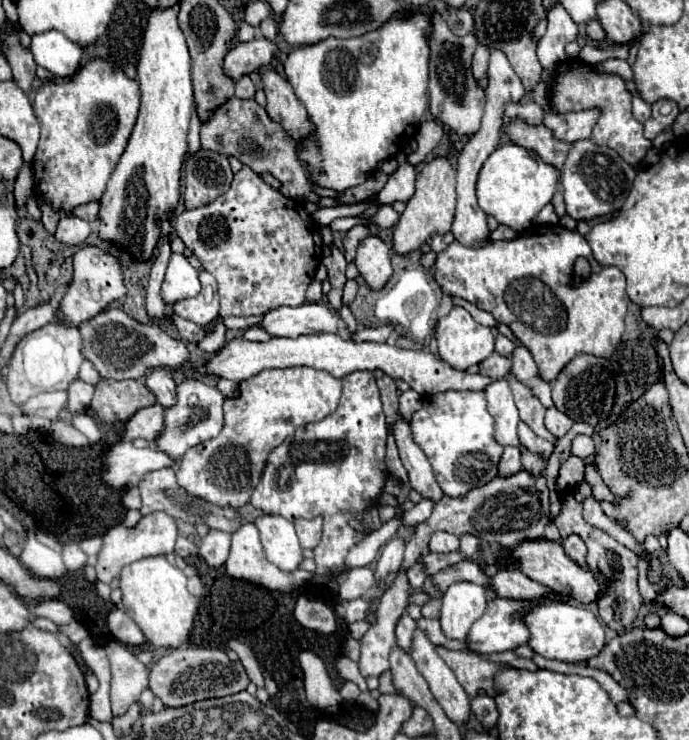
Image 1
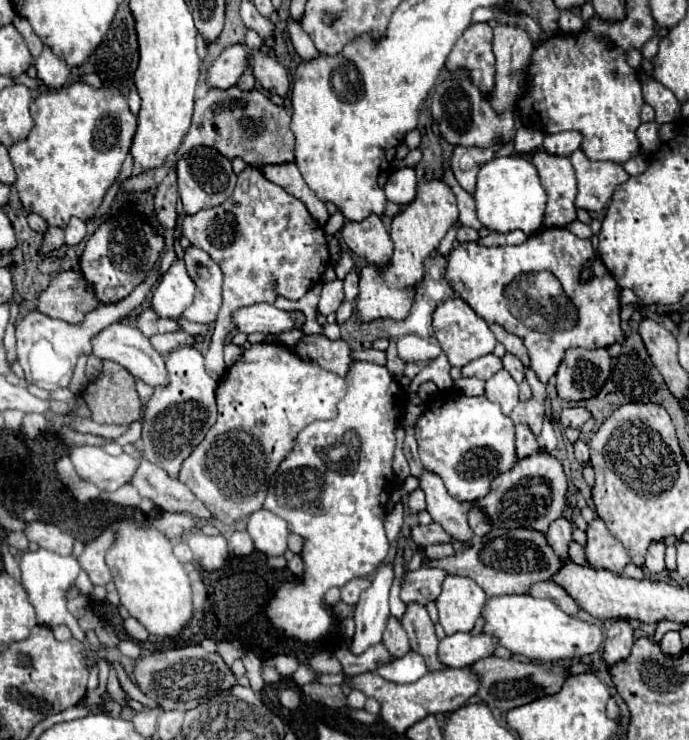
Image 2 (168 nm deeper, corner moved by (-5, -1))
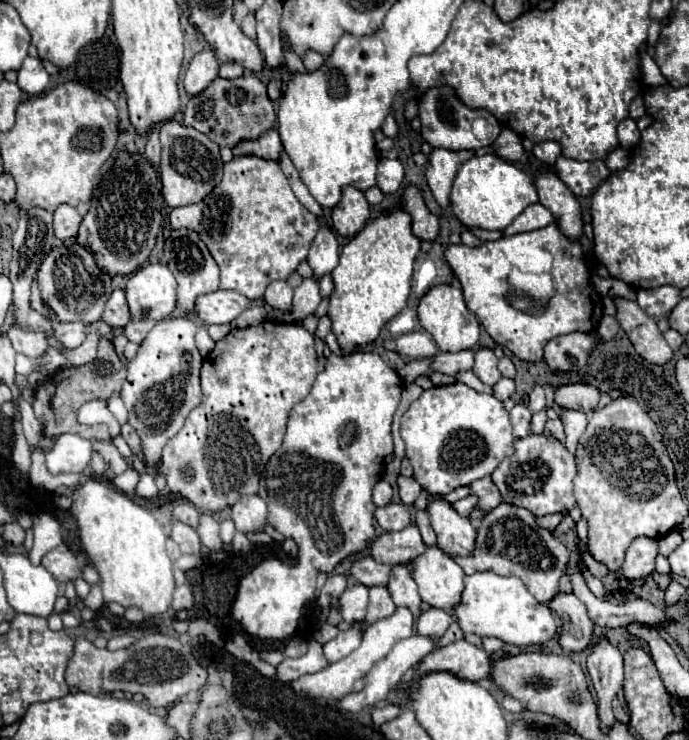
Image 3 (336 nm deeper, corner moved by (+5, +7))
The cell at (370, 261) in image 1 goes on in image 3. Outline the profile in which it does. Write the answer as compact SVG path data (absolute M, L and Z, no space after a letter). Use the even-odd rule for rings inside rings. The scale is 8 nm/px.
M348 186L342 192L342 202L338 206L334 206L330 218L332 218L332 228L340 236L352 238L370 220L370 204L366 202L366 198L360 190Z

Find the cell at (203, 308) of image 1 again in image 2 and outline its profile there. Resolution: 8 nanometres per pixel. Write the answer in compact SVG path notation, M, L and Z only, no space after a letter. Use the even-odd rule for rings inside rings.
M192 244L184 250L184 264L196 284L196 296L182 316L190 322L212 324L222 306L222 270L208 252Z

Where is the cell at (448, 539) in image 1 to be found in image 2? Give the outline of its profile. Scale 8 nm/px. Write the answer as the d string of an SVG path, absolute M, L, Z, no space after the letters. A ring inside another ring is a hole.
M432 522L428 526L422 526L422 524L414 526L410 530L410 538L422 548L426 548L430 544L438 544L438 542L452 542L452 538L436 522Z

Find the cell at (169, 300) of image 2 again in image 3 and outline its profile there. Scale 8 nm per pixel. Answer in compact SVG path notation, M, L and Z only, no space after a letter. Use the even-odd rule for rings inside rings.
M164 262L148 264L130 274L126 300L132 320L164 320L176 308L176 278Z

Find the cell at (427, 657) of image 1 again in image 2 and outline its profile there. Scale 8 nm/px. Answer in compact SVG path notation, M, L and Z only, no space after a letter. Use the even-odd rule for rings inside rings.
M408 602L404 618L402 618L402 626L408 632L410 648L426 658L430 670L444 668L438 662L438 656L436 656L438 638L434 634L434 624L432 624L432 620L428 616L426 606L422 606L418 602Z

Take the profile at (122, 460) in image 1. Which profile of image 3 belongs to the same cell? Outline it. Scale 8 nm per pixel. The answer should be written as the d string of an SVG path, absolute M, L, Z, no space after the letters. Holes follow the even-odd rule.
M60 434L56 438L56 446L46 454L46 466L52 474L68 474L68 472L84 472L92 462L92 446L88 440L76 434Z

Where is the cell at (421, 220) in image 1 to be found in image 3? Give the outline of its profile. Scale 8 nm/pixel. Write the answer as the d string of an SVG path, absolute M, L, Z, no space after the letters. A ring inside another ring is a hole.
M396 206L368 222L366 228L342 248L340 262L332 270L334 292L330 294L328 308L332 332L342 350L352 352L356 346L376 340L380 328L404 308L410 296L414 260L420 252L420 242L422 240L412 234L410 214Z

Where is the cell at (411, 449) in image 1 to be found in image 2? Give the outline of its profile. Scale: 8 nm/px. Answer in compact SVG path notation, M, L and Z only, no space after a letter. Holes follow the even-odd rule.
M424 472L420 478L420 488L426 492L426 510L430 512L432 520L440 524L452 536L454 542L470 546L474 532L468 526L466 508L446 492L444 482L436 474Z

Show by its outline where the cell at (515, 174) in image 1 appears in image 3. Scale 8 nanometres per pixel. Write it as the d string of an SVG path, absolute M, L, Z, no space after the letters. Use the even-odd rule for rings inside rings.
M496 154L466 160L454 178L450 194L450 210L456 218L468 228L478 226L484 230L504 230L518 214L524 212L526 206L534 202L538 202L538 194L530 176L514 162L508 162Z

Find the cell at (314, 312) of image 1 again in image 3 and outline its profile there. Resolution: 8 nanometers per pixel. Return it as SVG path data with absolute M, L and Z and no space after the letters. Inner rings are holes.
M216 290L198 298L196 314L206 324L230 324L248 306L250 306L250 300L246 296L234 290Z

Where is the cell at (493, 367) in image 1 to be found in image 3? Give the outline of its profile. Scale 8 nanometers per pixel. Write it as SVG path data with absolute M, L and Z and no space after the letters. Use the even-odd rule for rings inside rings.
M474 350L438 352L434 356L432 370L438 370L442 374L458 374L462 370L472 370L472 366L474 366Z

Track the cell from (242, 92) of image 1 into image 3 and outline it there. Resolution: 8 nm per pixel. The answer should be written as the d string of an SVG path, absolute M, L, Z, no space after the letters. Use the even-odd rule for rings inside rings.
M234 62L234 64L222 64L222 66L220 66L220 76L222 76L222 78L238 78L238 76L242 76L242 74L244 74L244 68L238 66L236 62Z

